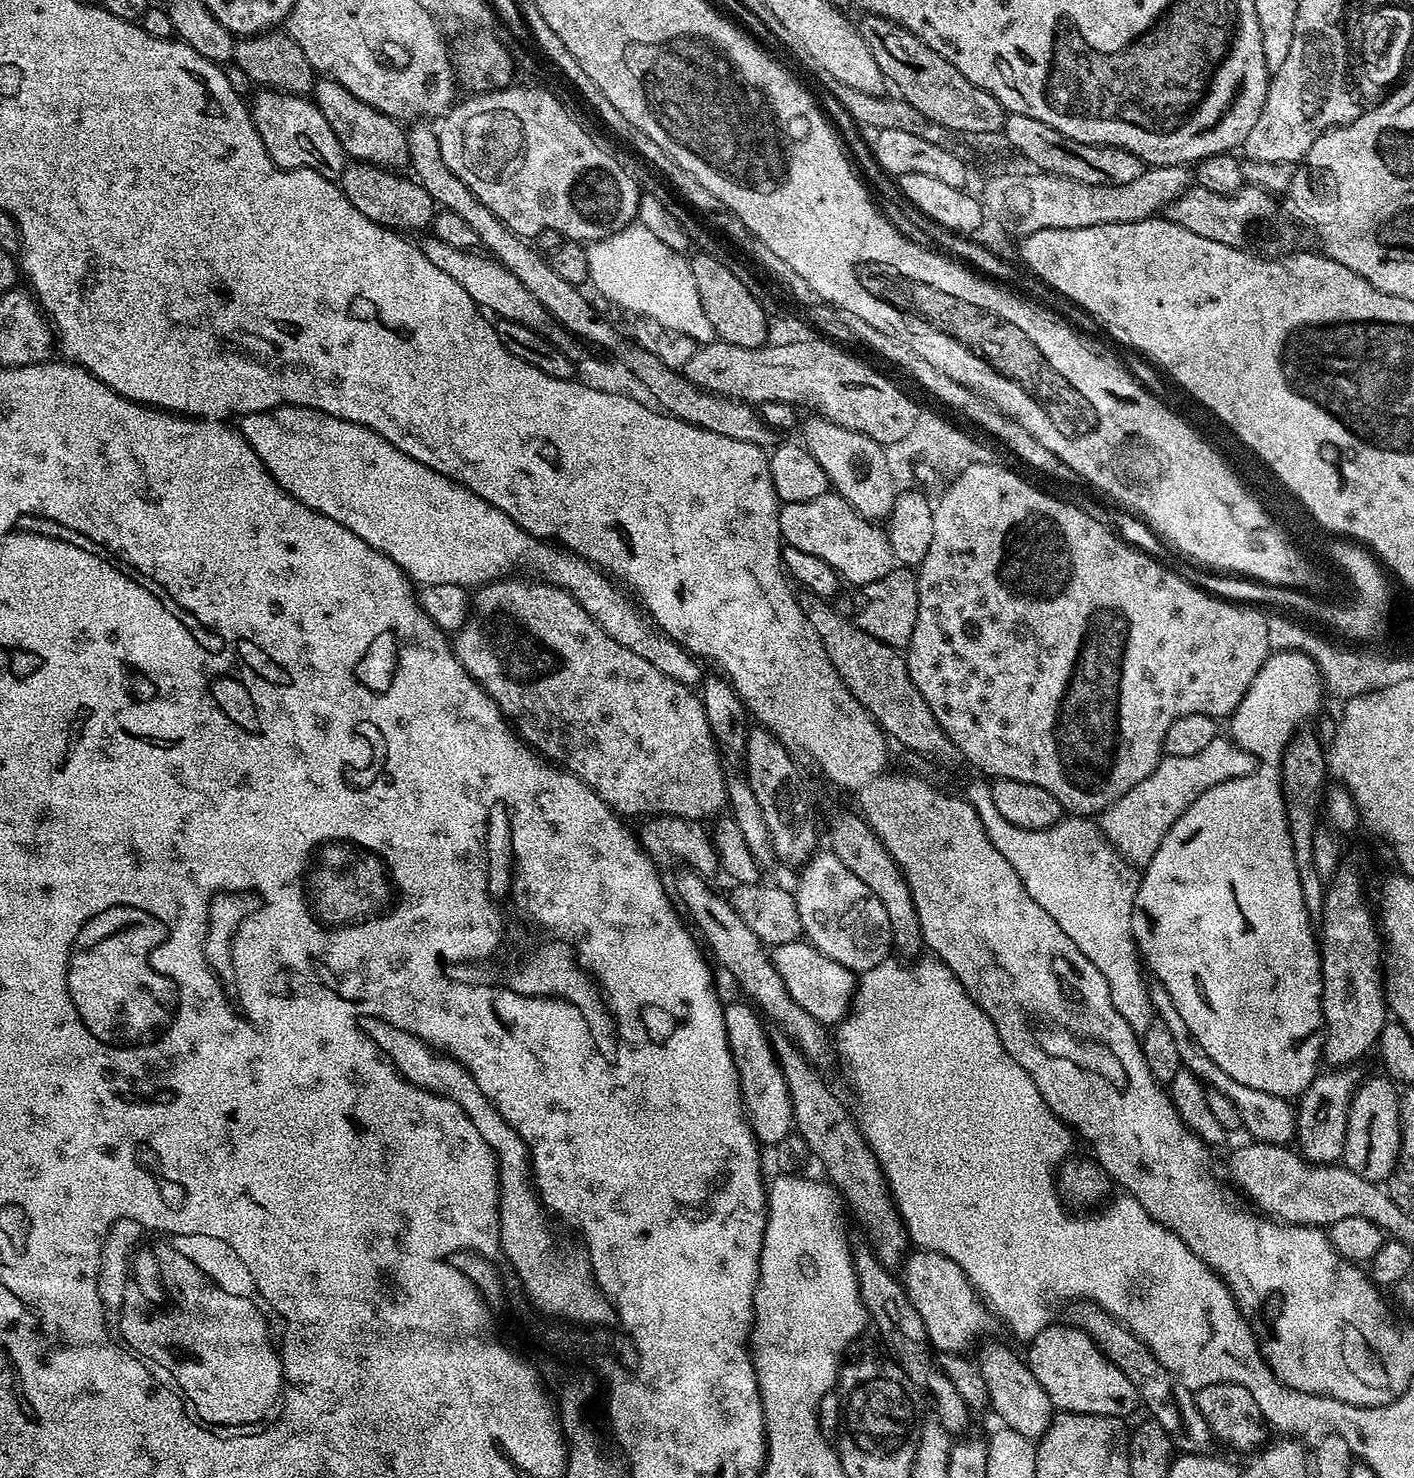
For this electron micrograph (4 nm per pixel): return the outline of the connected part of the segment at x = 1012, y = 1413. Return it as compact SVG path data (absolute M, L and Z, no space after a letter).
M988 1342L981 1348L978 1358L976 1357L976 1365L986 1384L991 1411L994 1410L1000 1420L998 1422L1031 1440L1044 1436L1054 1415L1052 1400L1042 1390L1023 1357L1019 1357L1000 1342Z

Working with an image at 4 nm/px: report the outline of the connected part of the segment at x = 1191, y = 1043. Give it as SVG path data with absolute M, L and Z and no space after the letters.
M1159 982L1148 984L1148 997L1152 1003L1152 1010L1157 1021L1163 1021L1175 1041L1178 1058L1181 1067L1190 1071L1205 1087L1220 1094L1225 1094L1234 1102L1240 1113L1240 1122L1244 1130L1248 1130L1251 1139L1268 1144L1287 1145L1295 1137L1295 1111L1286 1106L1287 1101L1281 1097L1267 1094L1266 1091L1255 1090L1254 1087L1243 1086L1240 1082L1226 1074L1213 1059L1209 1058L1206 1050L1199 1045L1194 1034L1190 1034L1190 1028L1178 1016L1178 1006L1174 1006L1174 998L1166 990L1166 986Z

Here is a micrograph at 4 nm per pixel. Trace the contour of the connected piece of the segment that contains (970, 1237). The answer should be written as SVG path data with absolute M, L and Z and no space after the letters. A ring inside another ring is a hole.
M889 958L863 972L859 977L858 987L855 989L847 1016L835 1029L836 1036L834 1032L834 1052L836 1048L841 1062L844 1063L844 1072L852 1083L852 1092L856 1095L856 1108L860 1111L858 1114L855 1113L854 1120L861 1135L864 1136L864 1141L876 1155L881 1171L884 1172L892 1203L896 1205L896 1210L904 1221L909 1241L917 1249L937 1252L951 1262L957 1263L964 1271L965 1278L975 1288L980 1300L994 1313L995 1319L997 1321L1000 1319L1018 1339L1024 1340L1023 1342L1030 1342L1043 1328L1049 1327L1048 1304L1058 1304L1062 1300L1091 1302L1098 1305L1103 1312L1108 1312L1129 1332L1136 1335L1152 1351L1154 1358L1162 1362L1162 1366L1166 1366L1166 1370L1170 1370L1170 1374L1174 1374L1174 1378L1194 1394L1199 1388L1215 1384L1246 1386L1246 1390L1250 1390L1250 1395L1254 1397L1254 1402L1258 1402L1258 1408L1264 1415L1265 1421L1271 1427L1273 1424L1278 1431L1285 1432L1283 1434L1285 1437L1299 1438L1315 1446L1329 1432L1337 1432L1340 1436L1344 1436L1349 1446L1355 1450L1358 1446L1358 1434L1362 1430L1362 1420L1342 1412L1356 1412L1360 1409L1360 1405L1347 1404L1332 1396L1322 1396L1314 1392L1299 1392L1280 1381L1260 1353L1260 1346L1255 1334L1252 1333L1252 1327L1240 1312L1228 1285L1190 1251L1180 1236L1155 1220L1137 1200L1124 1194L1121 1195L1121 1200L1114 1201L1105 1212L1092 1212L1089 1216L1078 1217L1077 1220L1064 1209L1064 1204L1060 1201L1062 1192L1058 1187L1058 1169L1071 1157L1068 1155L1072 1152L1073 1129L1053 1114L1042 1094L1038 1094L1034 1078L1030 1078L1030 1074L1026 1074L1026 1070L1022 1070L1022 1066L1018 1066L1018 1062L1014 1062L1014 1058L1006 1054L1006 1046L1002 1046L998 1030L994 1030L994 1022L990 1022L988 1015L968 997L956 975L945 964L933 962L931 959L923 960L901 962L899 959ZM956 1213L958 1213L956 1223L948 1230L950 1222L947 1218L954 1217ZM1076 1244L1084 1244L1084 1256L1076 1256Z

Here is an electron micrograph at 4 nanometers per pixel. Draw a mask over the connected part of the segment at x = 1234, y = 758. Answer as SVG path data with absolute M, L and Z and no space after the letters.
M1217 738L1199 754L1189 754L1186 758L1164 756L1158 767L1145 780L1138 782L1134 790L1126 790L1126 794L1122 794L1118 802L1114 802L1105 812L1100 813L1098 827L1104 833L1108 844L1125 862L1133 866L1147 866L1154 858L1154 854L1158 854L1158 846L1162 846L1162 838L1166 838L1170 826L1174 826L1174 822L1178 822L1178 818L1186 814L1188 807L1198 798L1202 798L1206 790L1219 784L1227 785L1228 780L1244 780L1247 776L1257 775L1257 772L1257 759L1228 738Z

